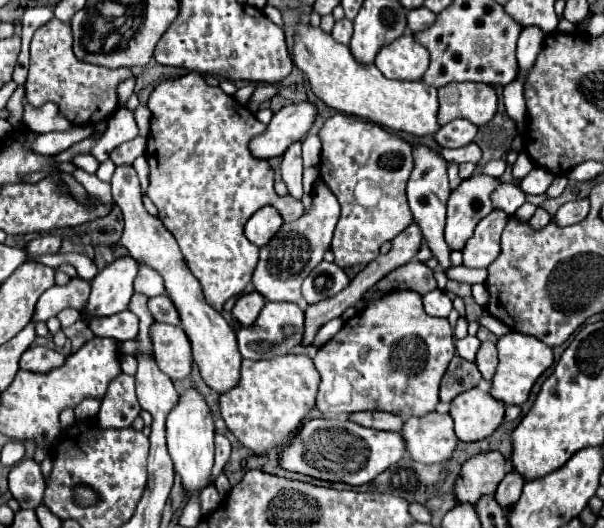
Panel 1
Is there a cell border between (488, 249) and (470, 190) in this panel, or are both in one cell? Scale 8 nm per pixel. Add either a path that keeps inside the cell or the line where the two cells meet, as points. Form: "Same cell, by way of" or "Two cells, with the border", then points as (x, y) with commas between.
Two cells, with the border (461, 251), (465, 242), (474, 234), (480, 221), (487, 217), (494, 209)

